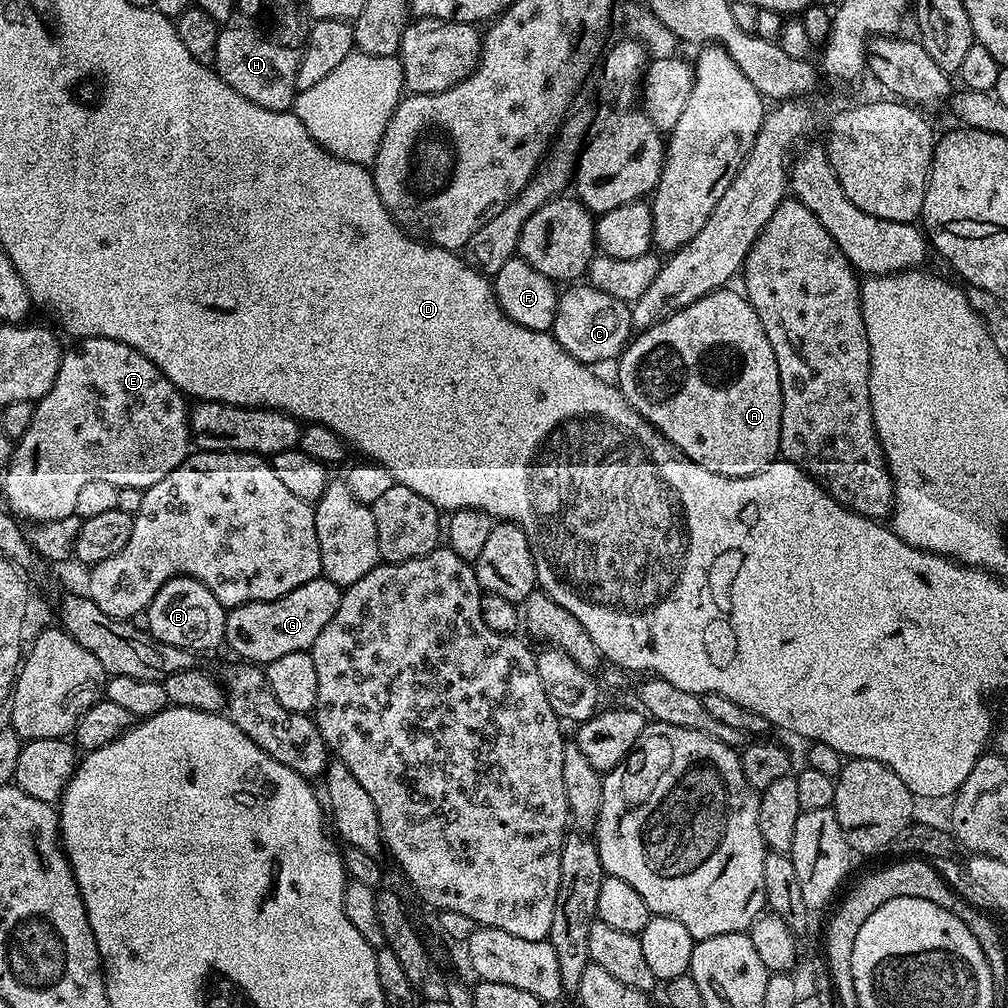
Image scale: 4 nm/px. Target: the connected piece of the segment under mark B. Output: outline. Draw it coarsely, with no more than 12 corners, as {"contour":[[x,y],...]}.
{"contour":[[168,580],[146,630],[199,654],[224,644],[224,605],[202,581]]}

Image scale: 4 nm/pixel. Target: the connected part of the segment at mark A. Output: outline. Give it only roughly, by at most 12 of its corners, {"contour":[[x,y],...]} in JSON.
{"contour":[[725,286],[641,331],[618,387],[723,476],[780,456],[770,338]]}

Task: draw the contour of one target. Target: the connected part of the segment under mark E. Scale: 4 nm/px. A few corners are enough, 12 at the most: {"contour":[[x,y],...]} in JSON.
{"contour":[[141,352],[59,357],[6,466],[7,507],[76,515],[190,455],[189,401]]}

